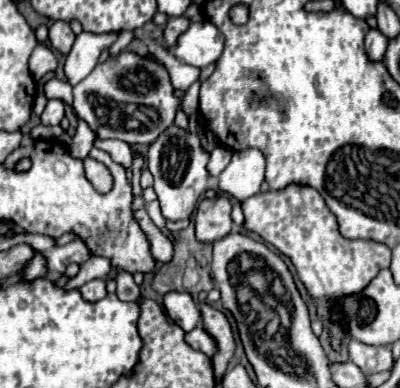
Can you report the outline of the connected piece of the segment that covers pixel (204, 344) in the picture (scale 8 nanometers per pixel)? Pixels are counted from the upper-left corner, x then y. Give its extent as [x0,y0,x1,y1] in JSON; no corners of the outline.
[186,328,218,356]

